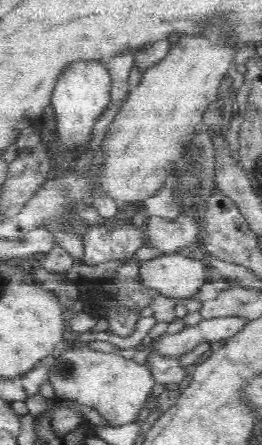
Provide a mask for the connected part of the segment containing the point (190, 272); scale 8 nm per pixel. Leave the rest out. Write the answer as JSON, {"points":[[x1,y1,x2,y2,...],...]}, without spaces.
{"points":[[177,252,160,255,141,265,138,278,166,297,187,299,198,292,206,280,208,266,202,260,184,258]]}

